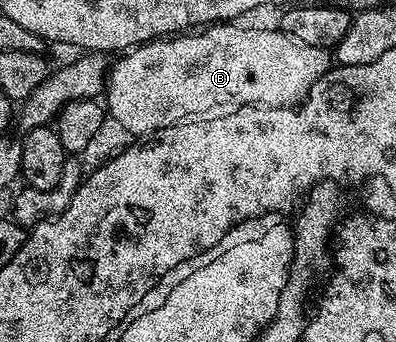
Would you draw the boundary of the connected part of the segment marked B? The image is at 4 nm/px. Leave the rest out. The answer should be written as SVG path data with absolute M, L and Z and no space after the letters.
M211 24L197 32L183 32L165 40L143 42L121 55L118 63L111 65L106 79L104 106L111 119L115 118L134 136L149 136L178 122L189 122L213 115L223 108L247 106L289 106L301 103L310 89L331 69L332 54L327 47L304 44L285 34L281 28L274 30L249 30L242 24Z

